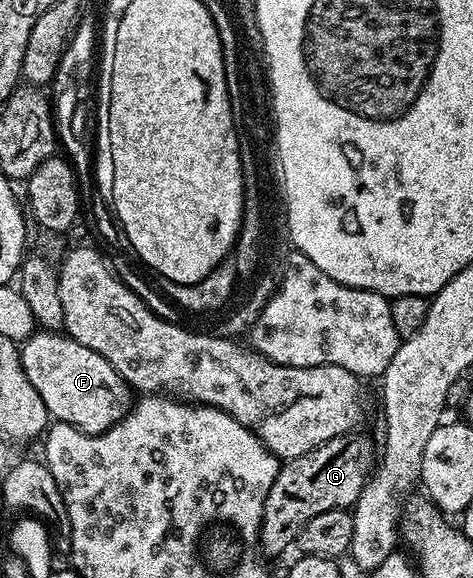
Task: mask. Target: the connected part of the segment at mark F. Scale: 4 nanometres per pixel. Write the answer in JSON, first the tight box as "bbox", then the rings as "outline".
{"bbox":[19,330,133,436],"outline":[[[36,330],[22,341],[19,348],[21,366],[25,370],[25,378],[41,394],[41,402],[45,402],[48,417],[54,418],[58,423],[71,424],[74,428],[79,428],[83,432],[88,432],[90,436],[101,434],[109,430],[117,422],[121,422],[133,403],[133,389],[127,381],[121,378],[121,374],[101,354],[89,350],[89,346],[81,346],[71,336],[62,331],[48,332],[46,330]]]}

